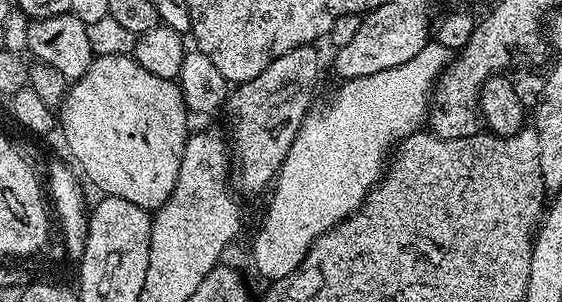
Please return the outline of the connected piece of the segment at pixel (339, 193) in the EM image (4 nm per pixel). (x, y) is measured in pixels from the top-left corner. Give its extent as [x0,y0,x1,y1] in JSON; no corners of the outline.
[253,40,451,283]

